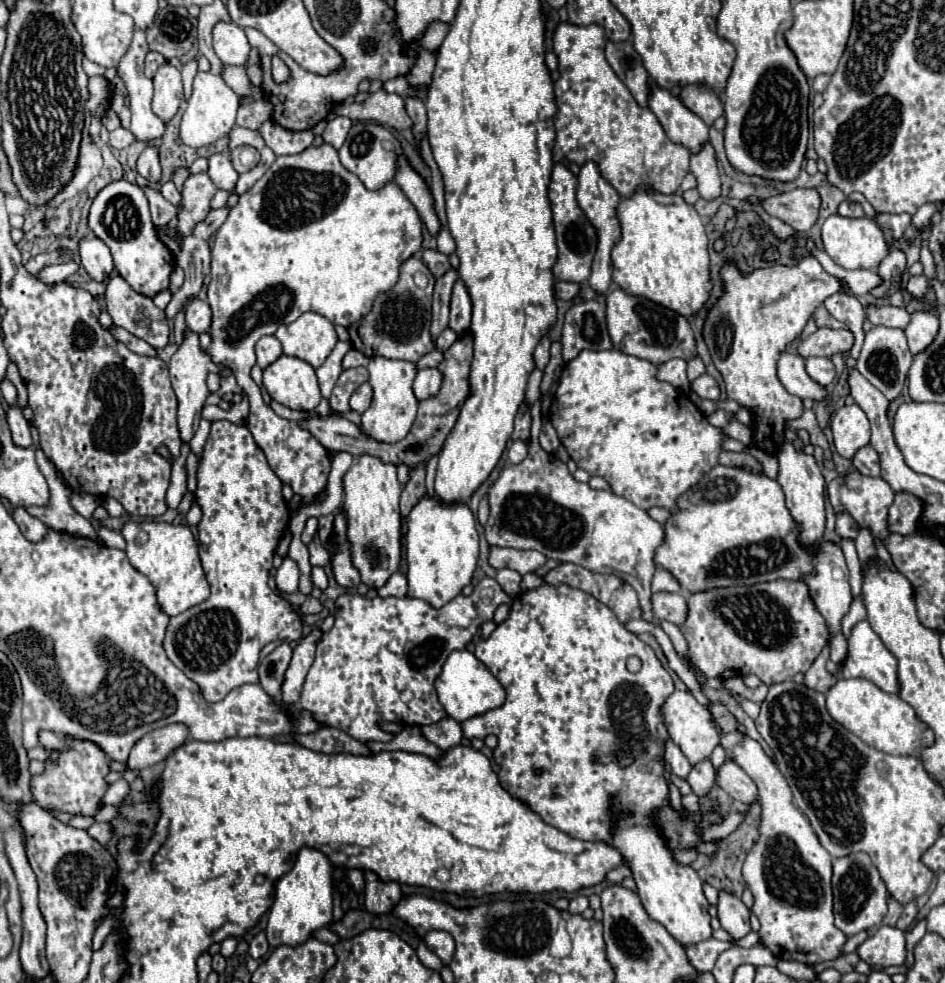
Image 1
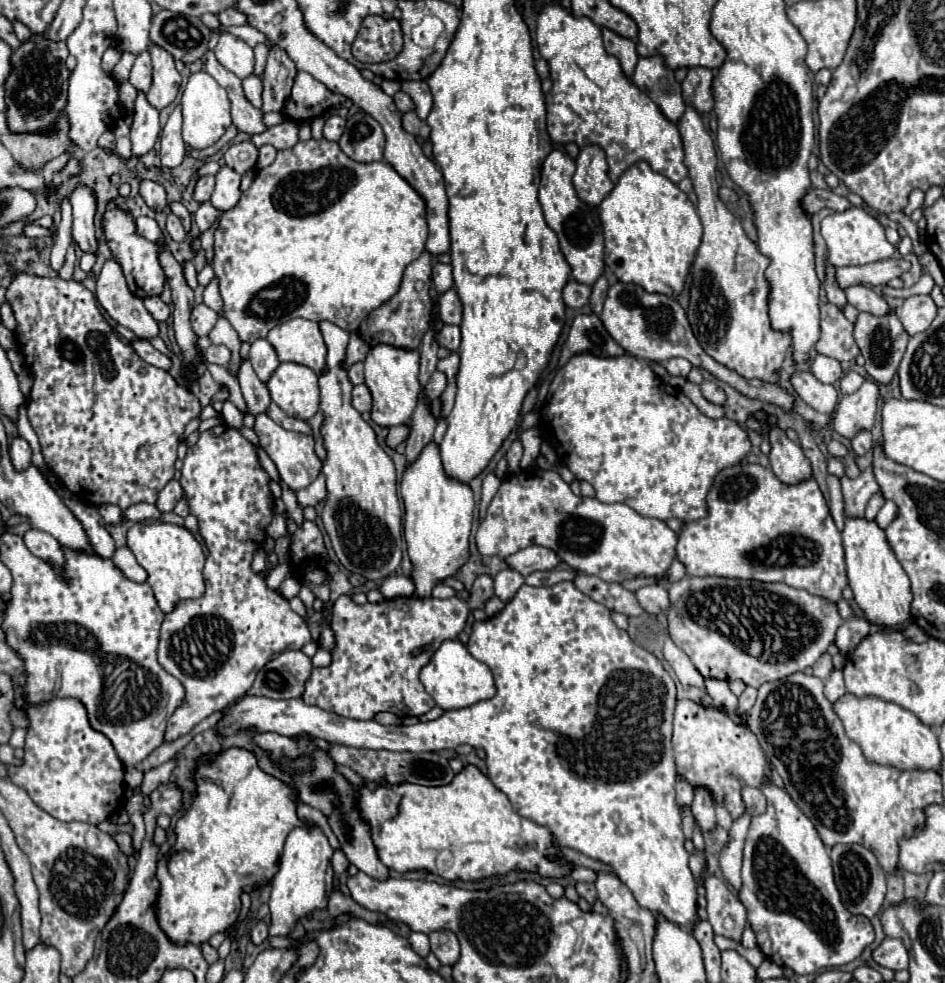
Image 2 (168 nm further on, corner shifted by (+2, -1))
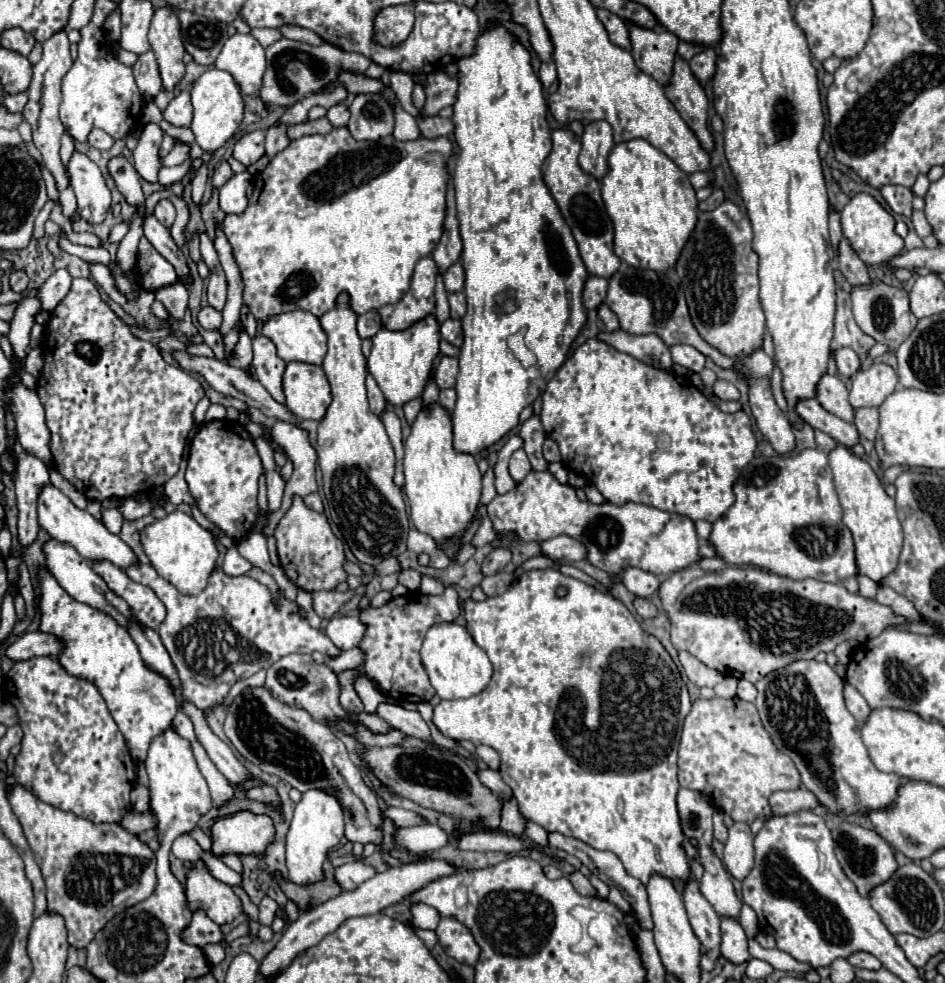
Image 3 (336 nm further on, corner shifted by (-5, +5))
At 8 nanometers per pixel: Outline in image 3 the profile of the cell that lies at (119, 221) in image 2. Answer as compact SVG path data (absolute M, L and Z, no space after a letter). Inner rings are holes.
M142 238L138 246L136 276L138 276L138 284L148 292L174 284L178 280L172 264L168 264L146 238Z

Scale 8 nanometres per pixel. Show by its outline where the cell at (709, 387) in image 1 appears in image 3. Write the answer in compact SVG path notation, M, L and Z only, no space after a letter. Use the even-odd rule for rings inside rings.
M716 380L714 382L714 394L720 398L720 400L738 400L740 398L740 392L734 384L726 382L726 380Z

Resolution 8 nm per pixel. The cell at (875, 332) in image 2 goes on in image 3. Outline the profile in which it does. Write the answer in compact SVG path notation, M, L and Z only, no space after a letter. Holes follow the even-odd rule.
M872 282L868 288L854 288L852 290L852 310L856 324L860 330L868 336L872 336L876 342L882 342L890 348L890 352L896 352L896 348L912 334L918 320L912 316L908 306L908 292L904 288L886 286L882 282Z

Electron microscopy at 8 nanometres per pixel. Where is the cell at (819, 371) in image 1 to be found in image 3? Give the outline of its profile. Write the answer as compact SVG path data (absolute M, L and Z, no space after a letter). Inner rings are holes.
M840 348L840 350L836 350L836 352L834 352L834 360L836 360L838 374L842 374L842 376L852 376L854 372L860 370L858 354L852 352L850 348Z

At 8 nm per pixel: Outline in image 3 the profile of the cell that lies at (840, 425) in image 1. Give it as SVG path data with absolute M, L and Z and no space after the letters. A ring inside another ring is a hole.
M872 364L860 370L850 388L850 404L858 408L878 408L898 384L896 372L888 364Z

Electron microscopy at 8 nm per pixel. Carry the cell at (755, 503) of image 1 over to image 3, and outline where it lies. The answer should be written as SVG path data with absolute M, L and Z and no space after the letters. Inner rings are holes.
M804 450L792 456L756 456L734 482L736 502L730 510L712 522L712 532L708 544L716 548L716 558L734 566L756 566L778 576L788 576L792 580L816 578L822 582L840 584L850 576L856 576L854 562L854 542L852 534L842 522L842 508L834 484L832 470L828 466L828 456L822 450Z

